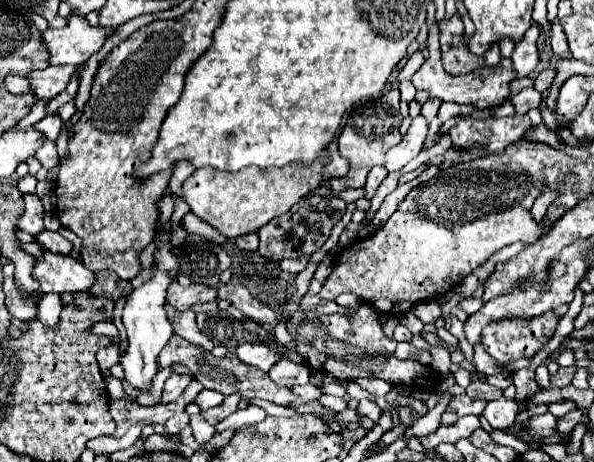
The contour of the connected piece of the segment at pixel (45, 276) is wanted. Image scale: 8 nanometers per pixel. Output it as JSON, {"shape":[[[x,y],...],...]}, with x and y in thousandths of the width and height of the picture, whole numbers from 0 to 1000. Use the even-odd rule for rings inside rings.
{"shape":[[[69,537],[72,554],[59,558],[56,602],[66,610],[69,632],[136,632],[146,628],[160,597],[133,563],[109,550],[79,545]]]}

